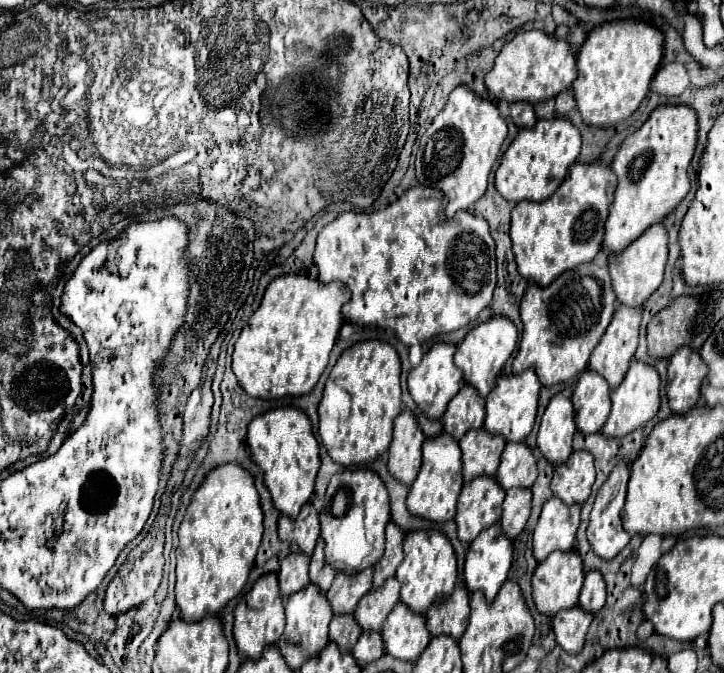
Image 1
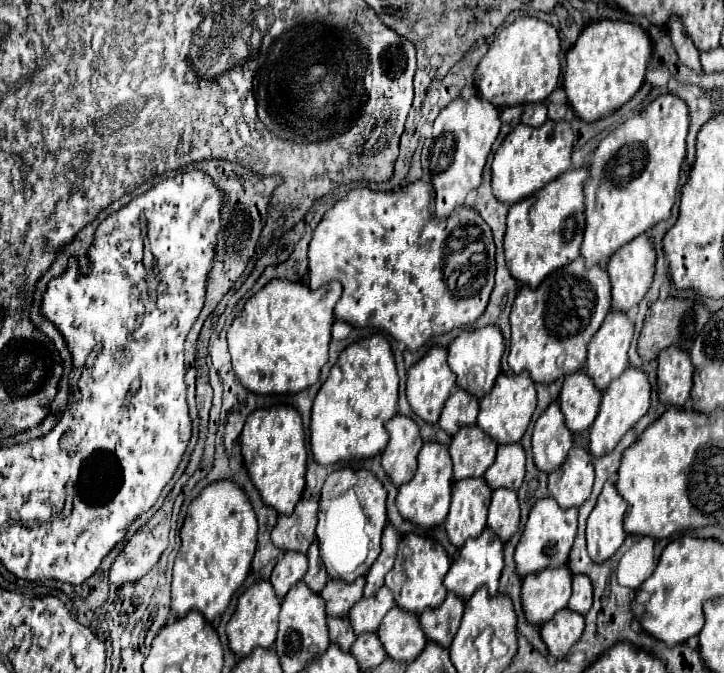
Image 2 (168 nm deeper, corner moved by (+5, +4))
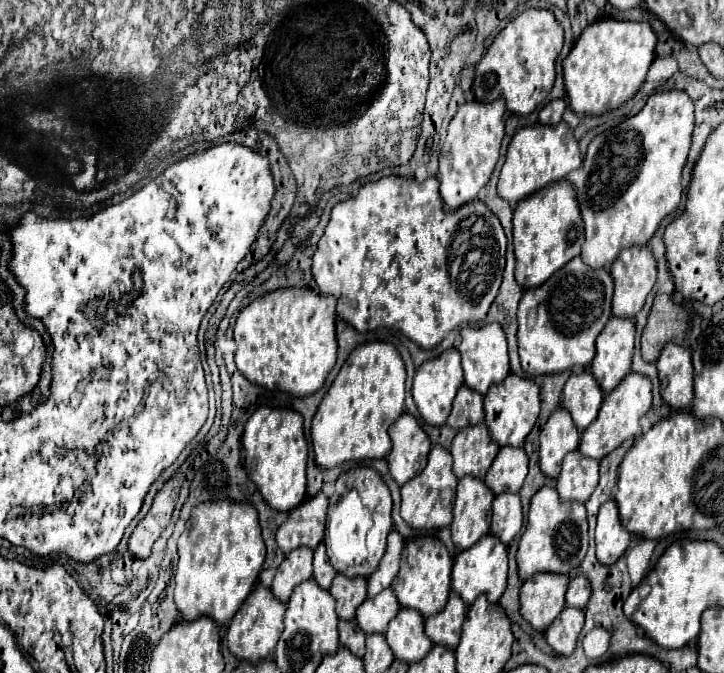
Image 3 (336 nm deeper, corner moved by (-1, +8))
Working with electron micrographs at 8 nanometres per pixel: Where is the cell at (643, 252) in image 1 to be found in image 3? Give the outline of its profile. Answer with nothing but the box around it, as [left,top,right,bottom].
[610,245,656,317]

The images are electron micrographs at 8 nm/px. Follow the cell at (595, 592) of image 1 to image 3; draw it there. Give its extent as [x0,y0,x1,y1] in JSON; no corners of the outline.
[566,573,592,609]

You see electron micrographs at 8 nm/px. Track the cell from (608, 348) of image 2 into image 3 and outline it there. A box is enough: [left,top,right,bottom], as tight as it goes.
[592,315,634,393]

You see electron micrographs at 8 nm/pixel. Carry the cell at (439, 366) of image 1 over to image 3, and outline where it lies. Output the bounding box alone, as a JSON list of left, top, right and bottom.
[412,349,464,425]

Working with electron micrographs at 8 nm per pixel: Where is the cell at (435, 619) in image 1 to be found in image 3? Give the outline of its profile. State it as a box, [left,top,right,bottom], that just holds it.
[426,591,466,649]

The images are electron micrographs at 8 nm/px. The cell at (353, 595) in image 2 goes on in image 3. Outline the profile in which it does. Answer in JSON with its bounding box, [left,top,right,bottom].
[330,575,366,619]

